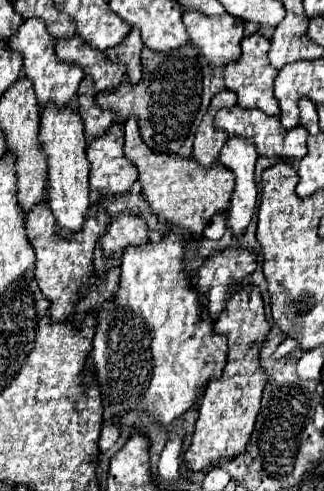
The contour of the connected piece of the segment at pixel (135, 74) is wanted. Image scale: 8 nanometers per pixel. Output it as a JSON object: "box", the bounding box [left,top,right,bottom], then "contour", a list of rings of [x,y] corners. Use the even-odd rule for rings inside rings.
{"box":[105,28,143,82],"contour":[[[131,28],[127,38],[121,44],[107,50],[105,54],[111,62],[123,62],[127,66],[129,82],[139,82],[139,78],[141,78],[141,50],[143,50],[141,32],[139,32],[139,28]]]}

